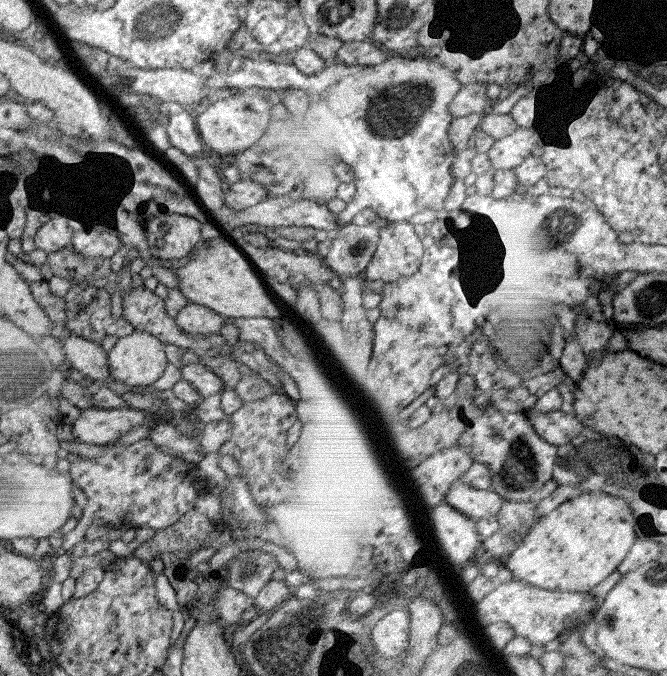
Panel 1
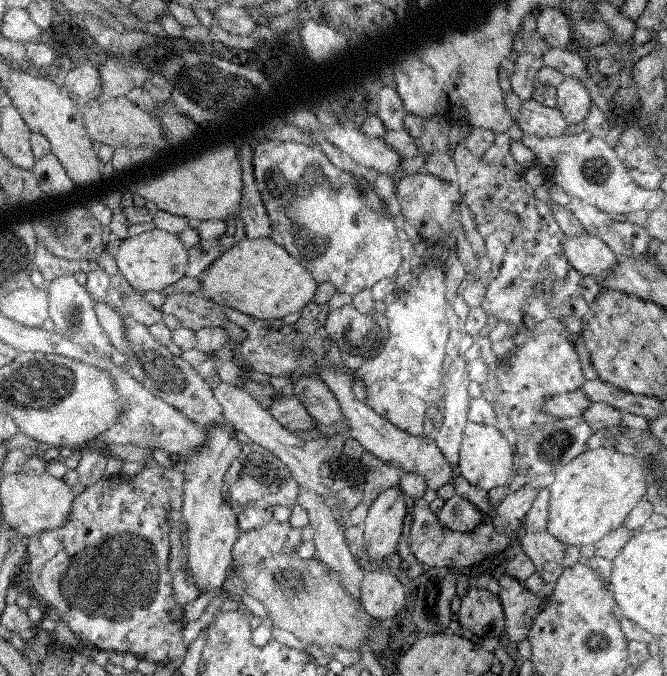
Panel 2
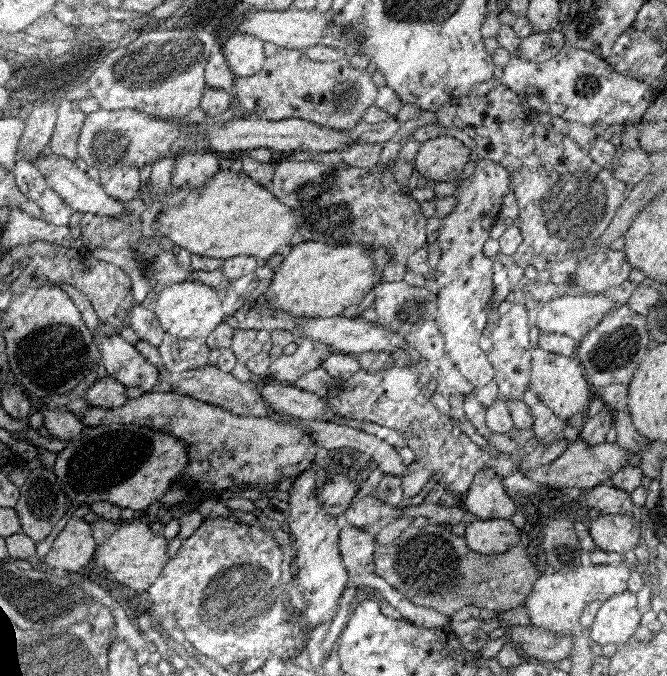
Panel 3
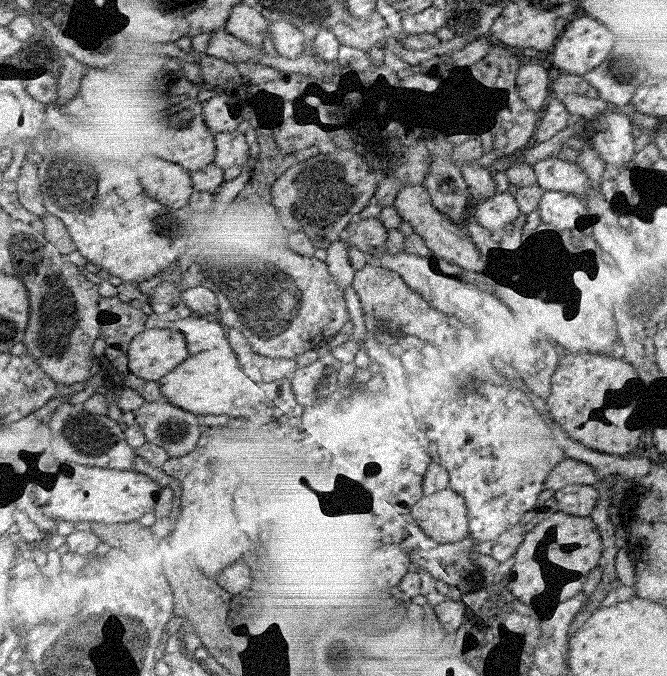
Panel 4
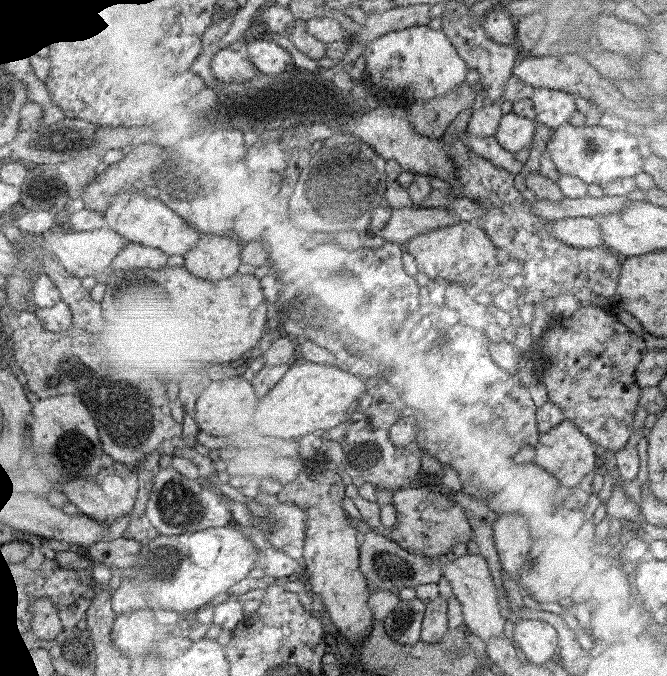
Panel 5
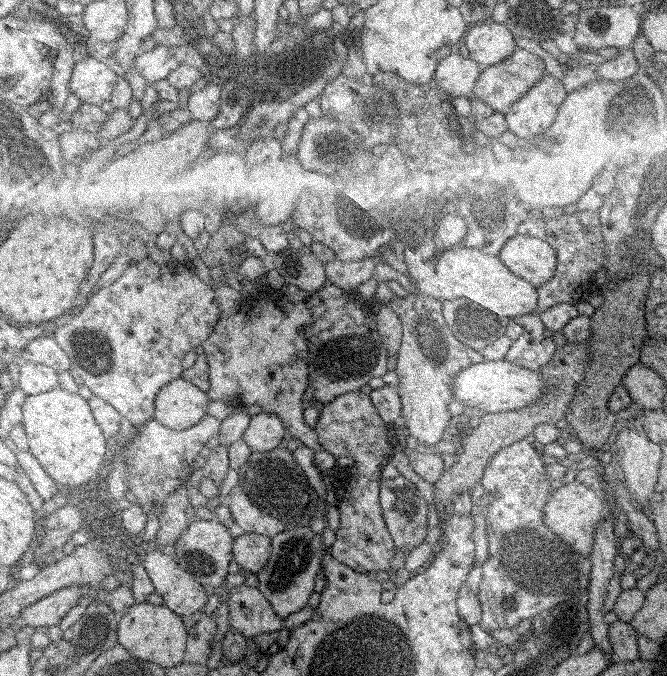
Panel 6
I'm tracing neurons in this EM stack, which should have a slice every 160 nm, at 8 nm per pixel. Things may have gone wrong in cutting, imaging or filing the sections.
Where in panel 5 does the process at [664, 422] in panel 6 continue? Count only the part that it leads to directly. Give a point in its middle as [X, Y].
[134, 633]

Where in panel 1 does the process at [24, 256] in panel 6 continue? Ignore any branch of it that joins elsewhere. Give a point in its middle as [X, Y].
[647, 405]

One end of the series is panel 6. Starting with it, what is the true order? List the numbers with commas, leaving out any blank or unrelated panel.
6, 4, 5, 2, 3, 1

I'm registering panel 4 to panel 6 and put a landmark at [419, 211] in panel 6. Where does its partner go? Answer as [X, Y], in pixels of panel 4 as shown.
[242, 288]

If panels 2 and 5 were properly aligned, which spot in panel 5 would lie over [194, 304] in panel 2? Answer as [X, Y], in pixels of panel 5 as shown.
[272, 439]

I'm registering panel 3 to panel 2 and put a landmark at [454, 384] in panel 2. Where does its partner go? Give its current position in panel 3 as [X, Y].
[512, 320]

